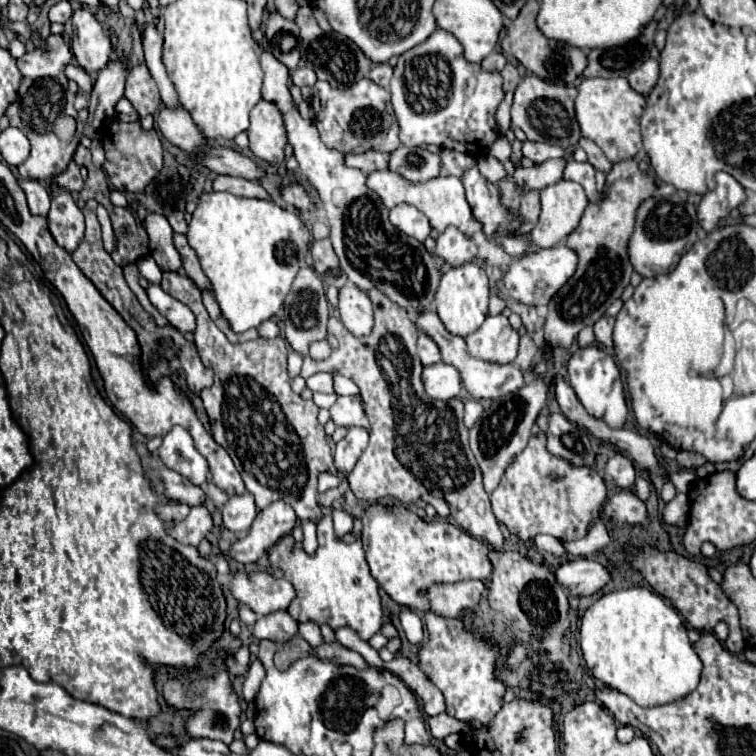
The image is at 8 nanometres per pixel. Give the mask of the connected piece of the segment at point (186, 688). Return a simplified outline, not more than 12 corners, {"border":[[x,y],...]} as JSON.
{"border":[[225,670],[215,678],[165,684],[189,708],[187,736],[231,744],[241,706]]}

